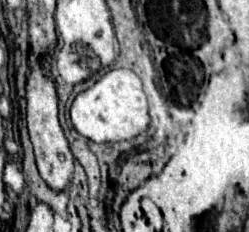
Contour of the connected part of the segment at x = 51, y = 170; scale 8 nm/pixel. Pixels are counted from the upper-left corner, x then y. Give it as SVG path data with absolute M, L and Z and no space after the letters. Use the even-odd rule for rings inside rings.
M47 58L47 66L39 66L39 62L35 62L29 70L29 78L25 84L25 100L27 100L27 126L29 126L29 136L31 136L31 144L35 148L35 160L37 160L37 168L41 178L55 190L63 190L65 184L71 180L71 172L73 172L73 154L67 146L67 138L63 134L63 128L59 124L59 96L57 96L57 86L55 86L55 78L51 74L51 64ZM59 154L63 154L65 158L61 160Z

